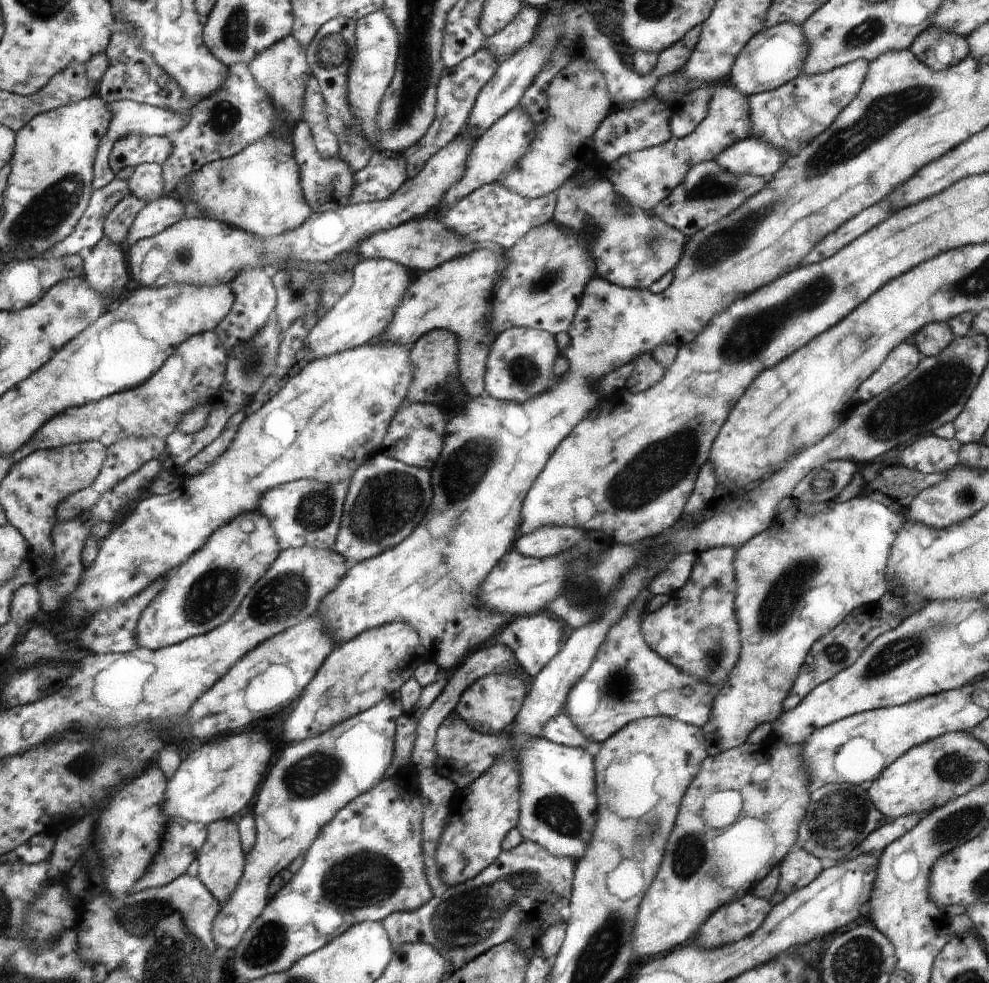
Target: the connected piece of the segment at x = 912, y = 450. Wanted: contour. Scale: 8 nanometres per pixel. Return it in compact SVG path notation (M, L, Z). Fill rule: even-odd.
M931 433L904 446L895 455L908 469L917 469L926 475L941 475L958 466L958 450L961 450L960 444L955 439L942 439Z

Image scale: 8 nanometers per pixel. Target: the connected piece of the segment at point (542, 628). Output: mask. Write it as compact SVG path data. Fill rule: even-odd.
M546 614L518 615L512 618L507 626L500 629L494 639L490 640L490 643L499 643L512 650L524 672L530 678L534 678L562 647L562 628L558 621L556 617L550 618Z

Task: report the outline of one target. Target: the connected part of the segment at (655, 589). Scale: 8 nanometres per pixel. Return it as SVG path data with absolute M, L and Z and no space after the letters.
M696 553L676 555L673 563L670 563L649 585L650 595L670 596L672 592L681 591L693 575L694 559L697 556Z

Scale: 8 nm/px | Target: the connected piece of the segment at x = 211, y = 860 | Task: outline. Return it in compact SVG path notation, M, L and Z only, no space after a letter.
M222 820L209 826L209 840L199 857L199 878L223 905L229 903L243 880L245 869L242 850L239 824L232 820Z

